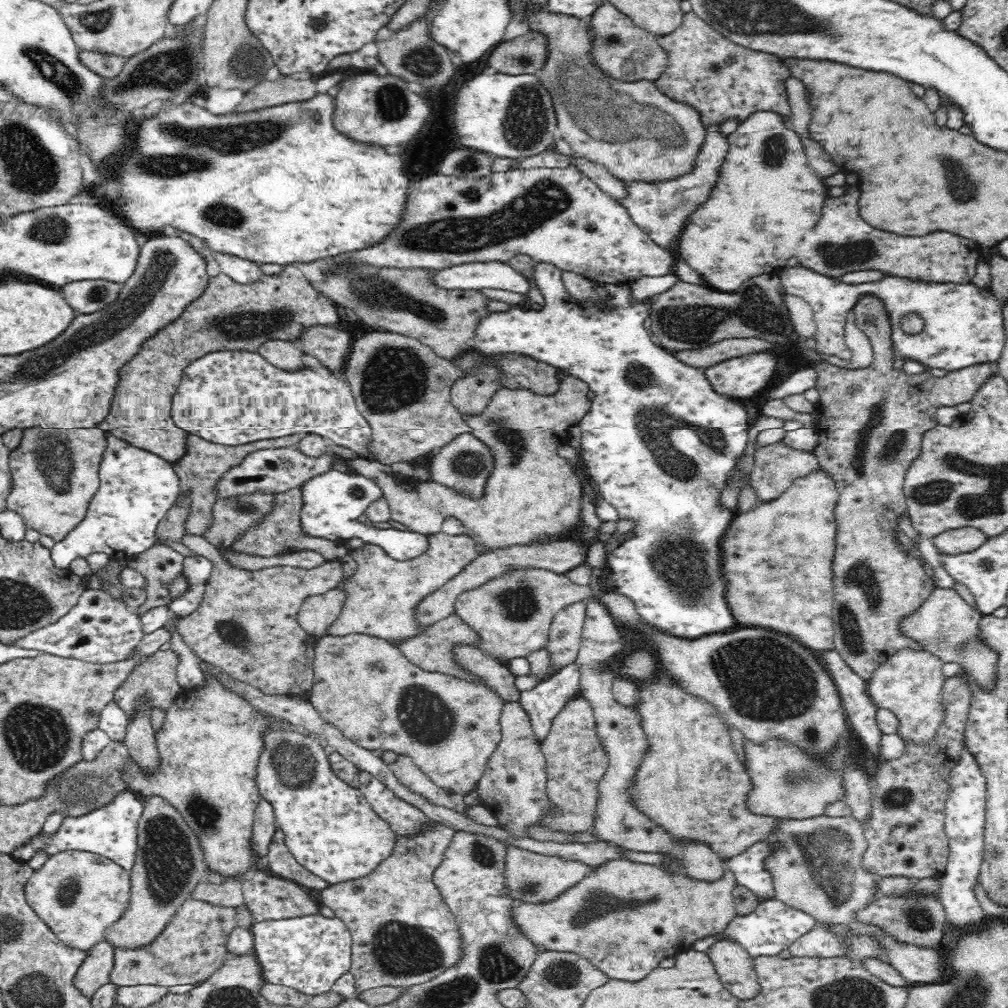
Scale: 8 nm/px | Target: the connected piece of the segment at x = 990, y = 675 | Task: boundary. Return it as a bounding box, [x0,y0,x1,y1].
[900,587,997,691]

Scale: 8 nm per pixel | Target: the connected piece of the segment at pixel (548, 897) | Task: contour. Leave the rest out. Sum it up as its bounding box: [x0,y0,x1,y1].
[503,845,595,904]

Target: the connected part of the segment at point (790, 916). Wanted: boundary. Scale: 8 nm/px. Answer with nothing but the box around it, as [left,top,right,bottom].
[693,898,816,958]

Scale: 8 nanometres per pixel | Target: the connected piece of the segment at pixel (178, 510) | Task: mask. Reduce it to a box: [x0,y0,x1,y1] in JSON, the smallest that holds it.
[156,490,192,557]

